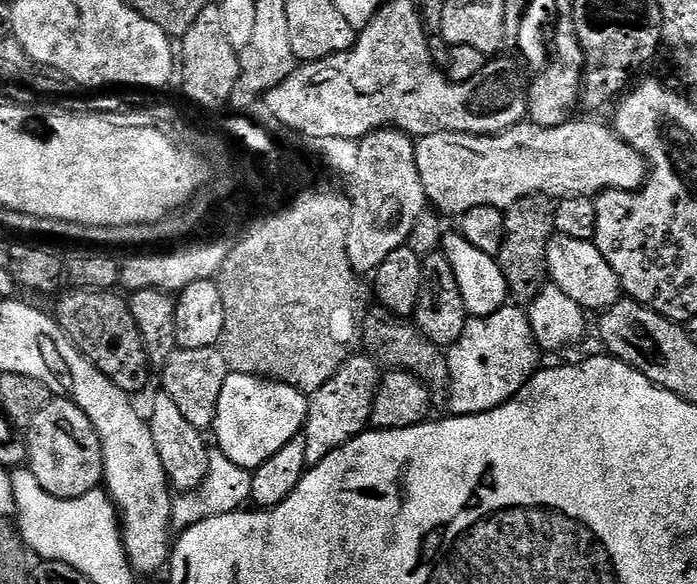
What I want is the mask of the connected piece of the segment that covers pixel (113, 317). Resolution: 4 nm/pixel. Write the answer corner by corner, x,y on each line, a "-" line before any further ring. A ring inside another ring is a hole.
68,290
68,293
56,304
54,315
56,323
60,325
64,335
71,340
73,346
85,356
89,362
102,374
106,374
126,393
135,394
140,392
148,384
148,359
150,353
144,346
144,340
140,337
138,326
134,318
128,312
127,303
116,297
115,291
110,292
81,292
79,290

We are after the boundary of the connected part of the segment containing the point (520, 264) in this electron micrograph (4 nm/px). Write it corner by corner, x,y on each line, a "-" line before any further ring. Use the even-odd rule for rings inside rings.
524,196
504,212
504,241
498,261
505,275
509,297
517,305
527,306
543,290
548,280
546,250
554,235
552,227
553,205
543,196

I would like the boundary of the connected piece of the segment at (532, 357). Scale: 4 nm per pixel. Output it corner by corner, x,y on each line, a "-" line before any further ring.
506,304
495,313
482,318
469,319
458,342
447,351
450,398
449,413
455,416
473,416
486,413
506,403
512,396
519,395
529,380
539,371
538,362
542,357
530,328
527,313
517,305

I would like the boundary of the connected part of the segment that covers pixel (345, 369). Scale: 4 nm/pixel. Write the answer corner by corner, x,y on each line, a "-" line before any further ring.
363,355
349,356
326,386
308,396
308,413
302,433
305,465
322,462
322,458
334,454
334,450
346,446
346,442
362,435
369,427
374,398
382,383
382,368
371,355

